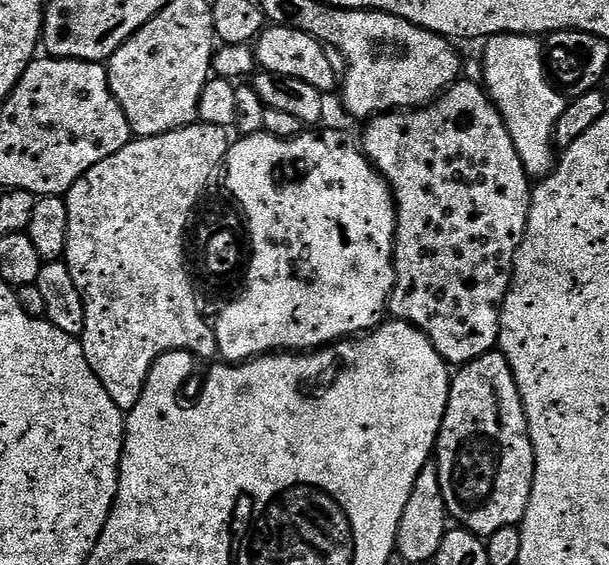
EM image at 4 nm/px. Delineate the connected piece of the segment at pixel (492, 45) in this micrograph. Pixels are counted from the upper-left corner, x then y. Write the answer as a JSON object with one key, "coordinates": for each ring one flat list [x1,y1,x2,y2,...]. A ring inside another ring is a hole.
{"coordinates":[[508,32,490,36,484,44,485,53,481,56,481,72,485,75,483,87,499,110,507,126,507,134,511,134,511,142,515,142,523,170,531,178,544,178,555,167,553,135,567,100,551,83,542,41,535,36]]}

